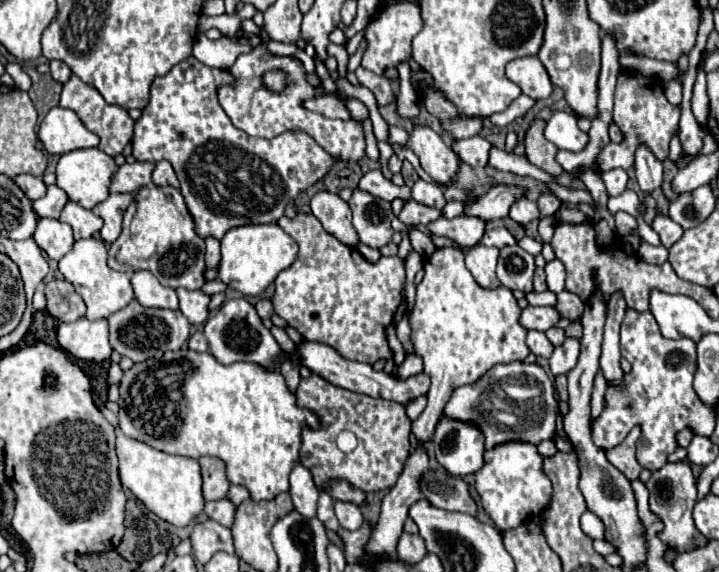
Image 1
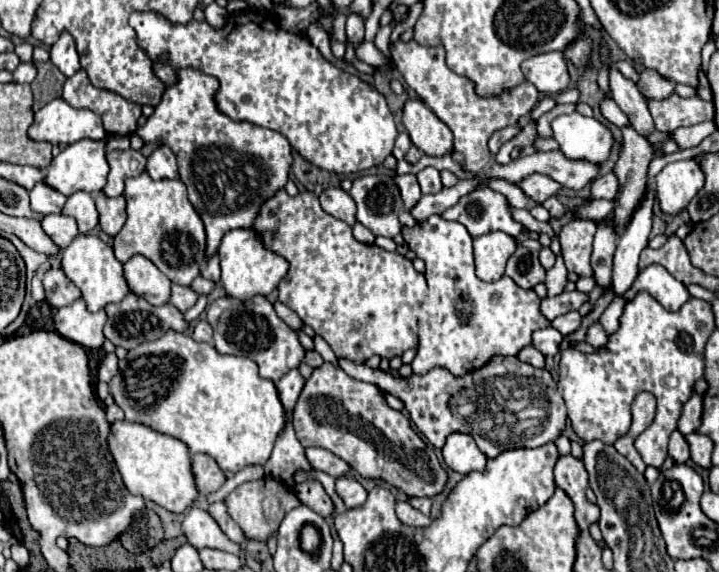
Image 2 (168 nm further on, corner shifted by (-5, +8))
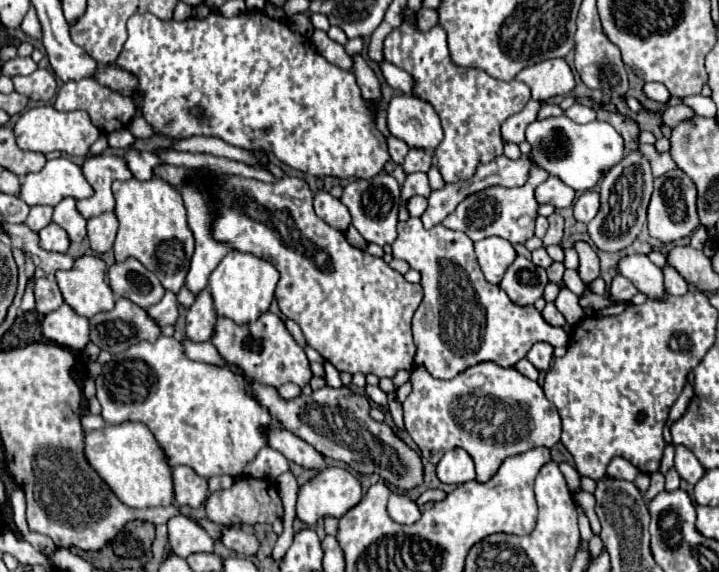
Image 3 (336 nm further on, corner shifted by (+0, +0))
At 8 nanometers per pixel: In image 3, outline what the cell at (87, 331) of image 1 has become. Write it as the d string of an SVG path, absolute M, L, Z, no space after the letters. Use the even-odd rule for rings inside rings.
M66 303L44 317L42 333L56 345L74 351L82 351L90 343L88 319L76 315L74 309Z

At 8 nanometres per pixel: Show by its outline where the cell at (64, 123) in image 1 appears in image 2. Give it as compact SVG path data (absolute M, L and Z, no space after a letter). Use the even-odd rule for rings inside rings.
M53 99L35 113L29 137L51 145L71 145L79 139L105 139L107 133L101 117L93 111L71 107L65 99Z

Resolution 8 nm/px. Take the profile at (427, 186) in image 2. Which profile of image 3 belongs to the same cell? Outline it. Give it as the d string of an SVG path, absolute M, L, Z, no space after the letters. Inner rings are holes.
M410 173L406 175L406 181L402 185L402 201L400 201L400 209L406 209L406 201L414 195L422 195L428 197L432 193L430 185L428 185L428 177L426 173Z

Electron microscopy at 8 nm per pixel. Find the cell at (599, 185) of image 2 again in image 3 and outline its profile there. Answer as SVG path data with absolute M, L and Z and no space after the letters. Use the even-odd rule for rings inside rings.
M586 191L574 203L574 219L588 223L598 213L598 207L600 207L600 195L596 191Z

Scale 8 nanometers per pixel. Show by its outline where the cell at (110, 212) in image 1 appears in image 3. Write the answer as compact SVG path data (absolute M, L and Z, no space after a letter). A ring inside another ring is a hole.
M102 213L98 217L88 219L88 239L92 251L98 255L106 253L114 245L114 237L118 231L118 219L114 213Z

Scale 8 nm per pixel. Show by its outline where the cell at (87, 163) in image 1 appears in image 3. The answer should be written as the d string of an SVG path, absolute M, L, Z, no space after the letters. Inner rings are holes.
M60 157L46 161L46 165L38 173L28 173L22 177L18 197L34 207L34 205L58 205L62 199L86 199L92 197L94 189L88 185L82 169L74 165L70 159Z

